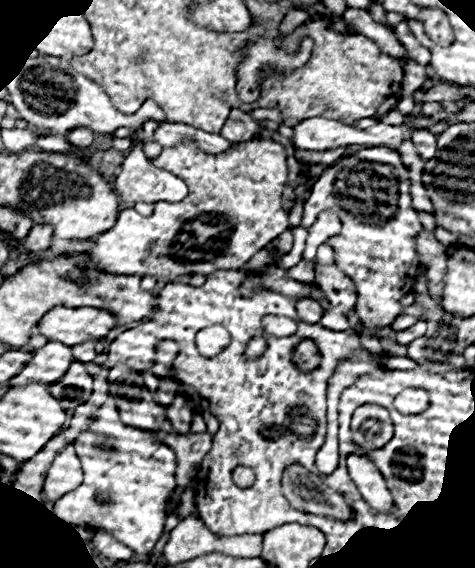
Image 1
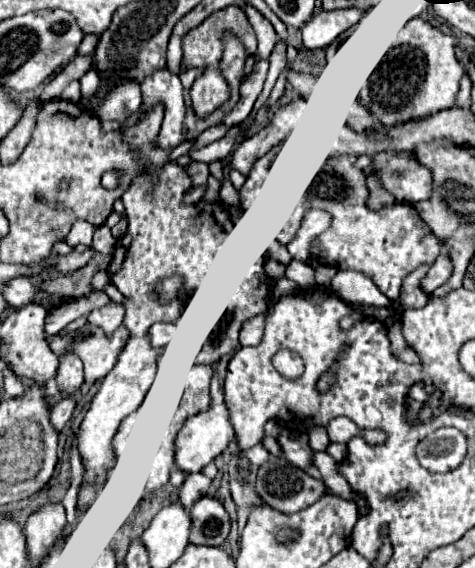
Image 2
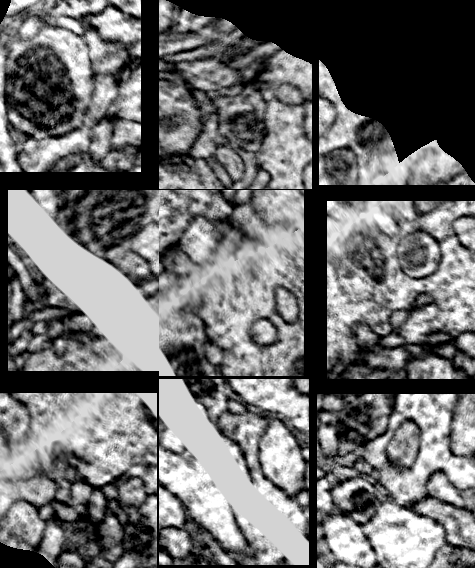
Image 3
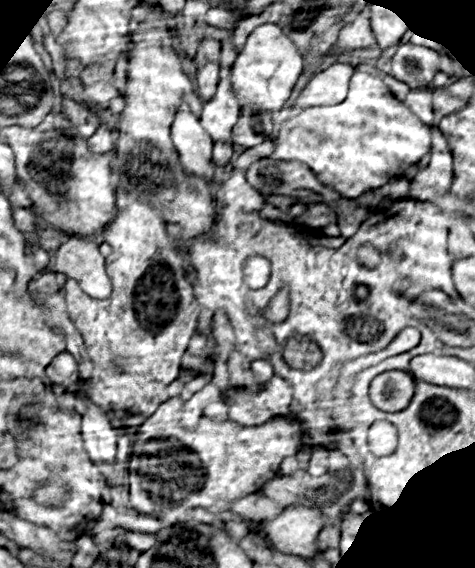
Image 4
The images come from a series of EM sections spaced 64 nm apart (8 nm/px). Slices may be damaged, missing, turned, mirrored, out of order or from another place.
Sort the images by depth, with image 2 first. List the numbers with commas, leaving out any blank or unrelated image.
2, 3, 1, 4

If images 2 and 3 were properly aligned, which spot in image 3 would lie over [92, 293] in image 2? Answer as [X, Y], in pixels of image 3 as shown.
[104, 506]

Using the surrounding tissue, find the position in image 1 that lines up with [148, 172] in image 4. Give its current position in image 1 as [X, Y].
[82, 273]

